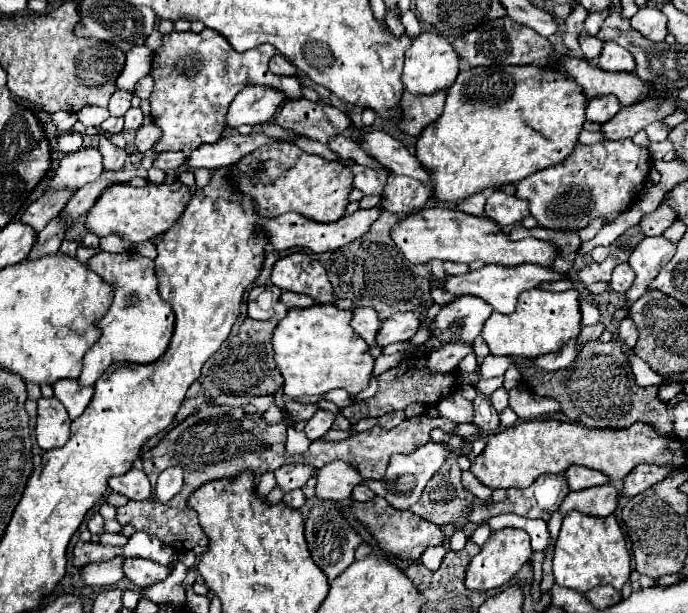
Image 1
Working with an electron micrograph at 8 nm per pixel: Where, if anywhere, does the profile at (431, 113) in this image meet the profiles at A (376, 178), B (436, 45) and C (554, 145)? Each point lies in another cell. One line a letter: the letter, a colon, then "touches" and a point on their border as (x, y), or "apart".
A: apart
B: touches (426, 94)
C: touches (439, 115)

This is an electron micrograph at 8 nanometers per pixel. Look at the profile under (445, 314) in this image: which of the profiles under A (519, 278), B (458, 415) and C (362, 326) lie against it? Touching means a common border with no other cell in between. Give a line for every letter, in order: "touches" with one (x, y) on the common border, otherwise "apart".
A: touches (479, 298)
B: apart
C: apart

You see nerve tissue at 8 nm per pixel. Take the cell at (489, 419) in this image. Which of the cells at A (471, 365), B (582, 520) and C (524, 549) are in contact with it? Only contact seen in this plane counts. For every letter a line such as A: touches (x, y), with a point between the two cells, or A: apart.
A: apart
B: apart
C: apart

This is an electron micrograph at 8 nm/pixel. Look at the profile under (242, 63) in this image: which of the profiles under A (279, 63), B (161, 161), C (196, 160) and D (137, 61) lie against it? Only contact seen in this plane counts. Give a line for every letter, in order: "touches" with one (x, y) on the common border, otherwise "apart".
A: touches (274, 72)
B: touches (173, 151)
C: touches (204, 144)
D: touches (151, 63)

